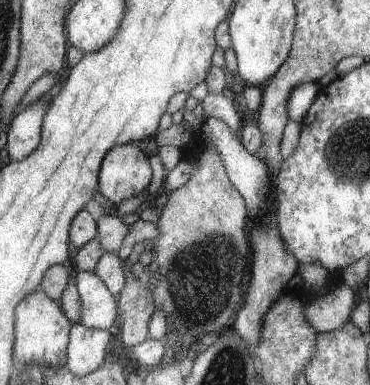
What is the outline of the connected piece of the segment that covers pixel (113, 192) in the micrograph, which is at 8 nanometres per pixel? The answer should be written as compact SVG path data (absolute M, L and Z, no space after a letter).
M132 143L115 146L100 169L100 191L115 205L145 193L153 181L149 157Z

